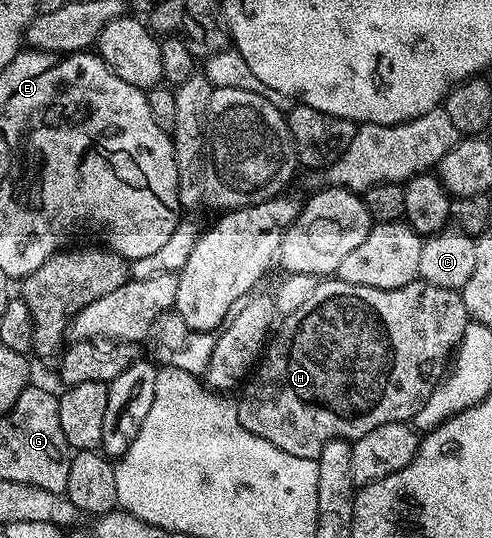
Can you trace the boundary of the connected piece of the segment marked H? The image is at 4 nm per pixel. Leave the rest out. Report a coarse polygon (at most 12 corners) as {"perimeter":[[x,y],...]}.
{"perimeter":[[322,278],[235,406],[295,457],[412,420],[460,291]]}

